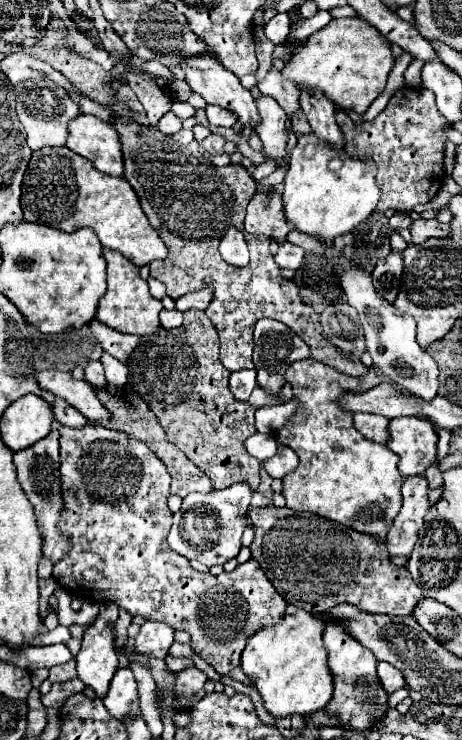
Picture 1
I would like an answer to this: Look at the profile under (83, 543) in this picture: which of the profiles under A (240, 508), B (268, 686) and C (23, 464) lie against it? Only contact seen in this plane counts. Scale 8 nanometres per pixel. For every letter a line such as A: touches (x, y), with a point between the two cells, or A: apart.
A: touches (169, 543)
B: touches (247, 641)
C: touches (60, 500)

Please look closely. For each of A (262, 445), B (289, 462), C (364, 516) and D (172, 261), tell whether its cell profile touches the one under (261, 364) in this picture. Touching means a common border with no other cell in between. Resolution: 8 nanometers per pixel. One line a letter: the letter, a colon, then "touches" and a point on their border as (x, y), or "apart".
A: apart
B: apart
C: touches (291, 365)
D: touches (253, 334)

